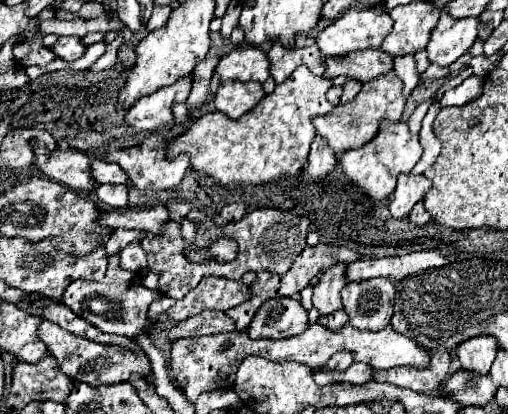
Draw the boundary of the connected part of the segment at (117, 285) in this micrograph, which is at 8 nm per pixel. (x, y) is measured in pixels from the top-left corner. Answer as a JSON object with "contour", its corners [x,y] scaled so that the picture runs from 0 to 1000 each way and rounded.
{"contour":[[[234,621],[215,626],[215,650],[203,679],[195,684],[179,684],[179,679],[144,679],[120,727],[159,771],[167,771],[171,780],[179,780],[183,790],[191,790],[203,804],[226,804],[226,809],[246,809],[254,819],[266,819],[274,804],[293,800],[305,804],[305,795],[313,790],[313,780],[293,780],[293,737],[301,727],[313,727],[317,708],[313,703],[297,703],[285,688],[278,688],[278,664],[274,659],[258,659],[258,655],[242,655],[230,645]]]}

